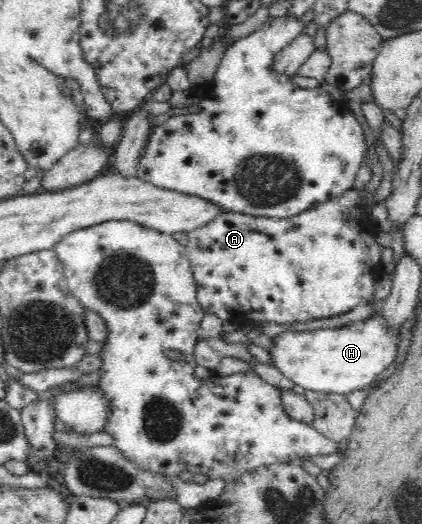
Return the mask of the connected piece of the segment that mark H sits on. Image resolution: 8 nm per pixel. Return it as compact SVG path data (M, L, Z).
M380 312L366 321L355 321L337 329L287 330L277 338L269 353L273 366L287 379L305 390L341 395L371 386L377 376L395 362L400 343L399 332L388 327Z

